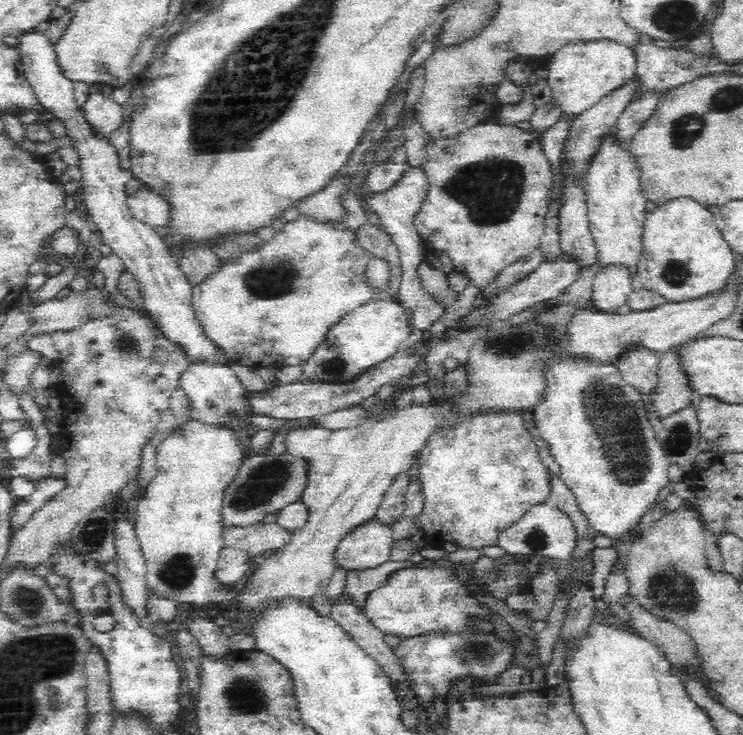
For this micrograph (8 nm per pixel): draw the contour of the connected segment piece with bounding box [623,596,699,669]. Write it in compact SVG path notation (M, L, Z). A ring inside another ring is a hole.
M624 597L625 601L623 601L624 606L629 611L631 617L631 626L636 629L637 632L640 633L640 636L645 640L650 641L652 645L658 647L662 653L664 653L664 657L668 659L671 663L680 667L686 660L692 661L692 663L696 663L696 669L699 669L697 666L697 662L695 660L691 660L692 657L692 641L691 639L684 633L681 632L676 626L672 624L667 624L664 620L660 620L660 618L656 618L656 616L651 616L650 613L646 613L646 610L642 609L642 607L638 607L634 602L628 601L628 597Z

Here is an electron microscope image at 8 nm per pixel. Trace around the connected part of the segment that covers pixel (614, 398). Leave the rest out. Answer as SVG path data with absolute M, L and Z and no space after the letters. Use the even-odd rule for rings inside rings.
M558 363L549 370L547 383L544 402L536 406L532 413L535 426L560 466L559 477L572 491L589 527L606 538L622 540L656 502L660 489L670 483L670 462L657 437L658 425L650 416L642 393L624 381L616 365Z

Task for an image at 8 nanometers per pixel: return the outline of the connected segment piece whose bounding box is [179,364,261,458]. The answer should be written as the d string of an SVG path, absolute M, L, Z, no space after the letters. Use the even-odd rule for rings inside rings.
M190 365L180 377L179 388L184 390L190 411L186 414L184 423L198 422L204 425L226 427L234 431L236 441L242 449L244 458L254 454L251 450L251 442L261 428L257 428L251 418L256 415L251 405L249 390L240 383L240 379L232 373L226 365Z

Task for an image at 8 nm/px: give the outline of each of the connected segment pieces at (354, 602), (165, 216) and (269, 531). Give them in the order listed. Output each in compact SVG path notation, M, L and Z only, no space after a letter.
M387 560L387 562L373 569L348 571L343 593L345 598L347 598L347 602L349 602L348 606L363 610L370 592L374 592L374 590L377 590L380 586L384 586L384 584L388 582L388 576L395 571L404 568L413 568L414 566L415 564L409 560Z
M142 185L134 194L126 196L132 217L150 227L164 227L169 220L168 203Z
M256 522L245 527L222 530L222 544L243 550L250 560L262 556L266 550L278 550L292 540L294 530L275 522Z

